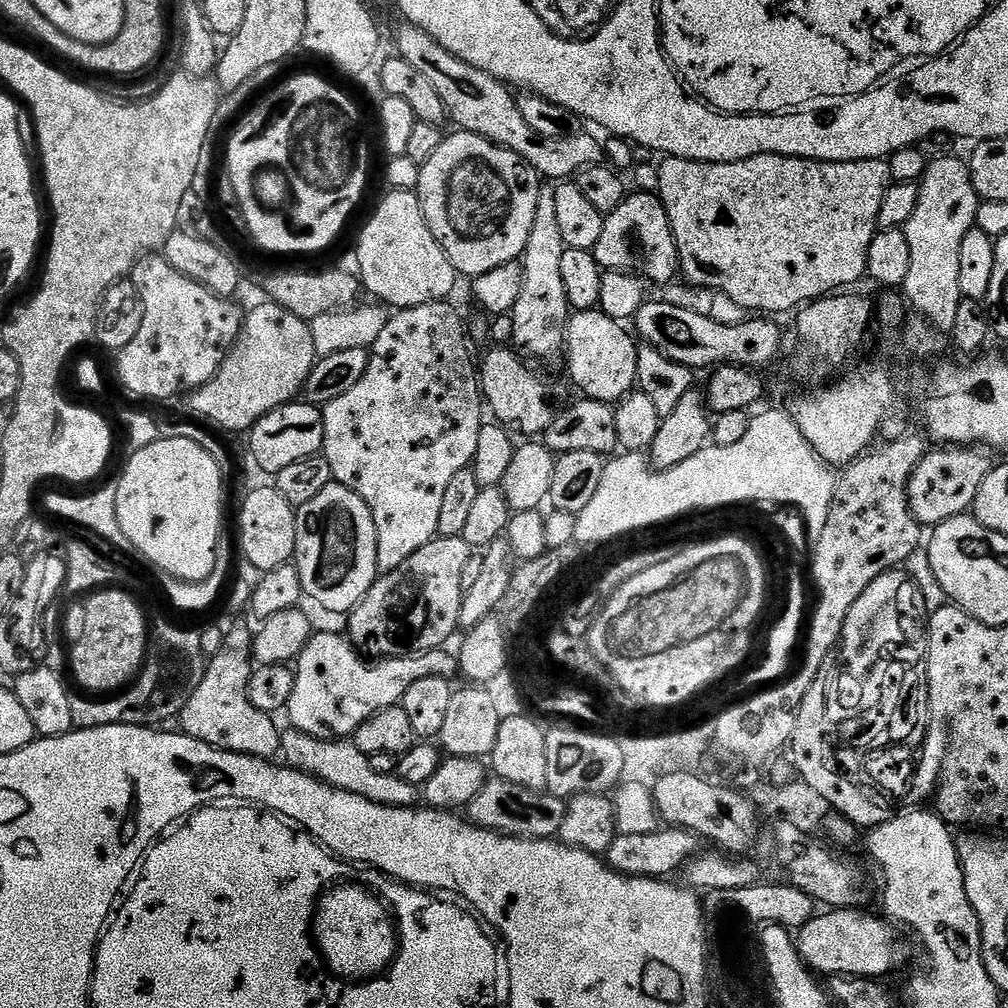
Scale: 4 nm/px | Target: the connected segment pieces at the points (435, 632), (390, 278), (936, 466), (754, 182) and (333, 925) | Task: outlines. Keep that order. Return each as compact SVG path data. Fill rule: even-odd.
M440 536L422 546L422 550L410 554L402 566L392 572L377 575L366 598L358 602L353 612L347 613L346 636L351 641L351 646L365 658L407 656L413 649L416 652L428 652L431 648L444 648L447 640L458 632L460 607L465 593L462 590L462 570L466 570L466 562L473 554L473 549L468 547L463 536Z
M415 191L387 193L389 196L376 208L376 213L368 220L368 225L360 232L360 241L356 244L356 264L360 267L358 279L372 296L377 296L385 305L393 304L393 309L413 308L423 304L433 304L435 300L447 301L448 295L456 288L458 273L450 258L434 238L426 218L422 214L420 197Z
M944 446L940 452L925 451L908 480L908 509L922 526L935 526L971 509L982 478L994 466L989 453L972 446Z
M677 156L661 159L660 189L658 195L666 214L670 218L672 233L676 239L676 249L680 255L681 277L685 276L696 288L717 288L725 292L736 304L744 308L757 308L757 313L788 312L799 309L813 300L839 293L847 284L856 284L866 276L866 254L870 250L870 242L877 234L876 219L878 210L882 210L882 198L889 184L893 183L888 169L887 159L851 160L850 162L830 162L829 160L803 160L797 156L755 156L739 160L733 164L707 164L697 160L683 160Z
M341 882L320 897L312 935L327 971L345 982L363 982L387 972L398 951L396 925L383 899L356 882Z

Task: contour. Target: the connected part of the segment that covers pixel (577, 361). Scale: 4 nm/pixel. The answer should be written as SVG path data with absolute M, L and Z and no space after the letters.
M599 310L573 311L564 331L563 355L568 356L568 376L576 383L577 393L587 399L615 405L637 387L638 340L623 323Z

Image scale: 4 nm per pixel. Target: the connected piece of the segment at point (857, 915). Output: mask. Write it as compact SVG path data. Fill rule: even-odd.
M860 908L824 910L813 915L812 920L806 922L806 926L795 929L794 943L800 961L813 973L824 978L829 976L884 978L887 972L898 971L908 960L907 946L896 937L897 929L883 915L871 916L864 911Z

